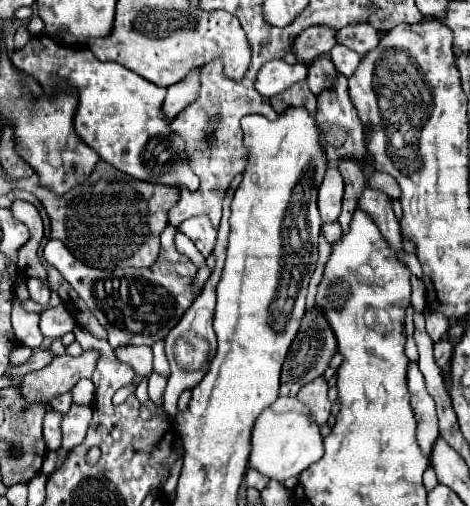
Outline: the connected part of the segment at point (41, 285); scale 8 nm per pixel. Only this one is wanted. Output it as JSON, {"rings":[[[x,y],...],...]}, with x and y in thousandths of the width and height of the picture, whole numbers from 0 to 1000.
{"rings":[[[62,551],[57,567],[62,567],[62,579],[66,579],[70,595],[79,595],[87,603],[100,603],[100,595],[104,595],[104,559],[100,555]]]}

